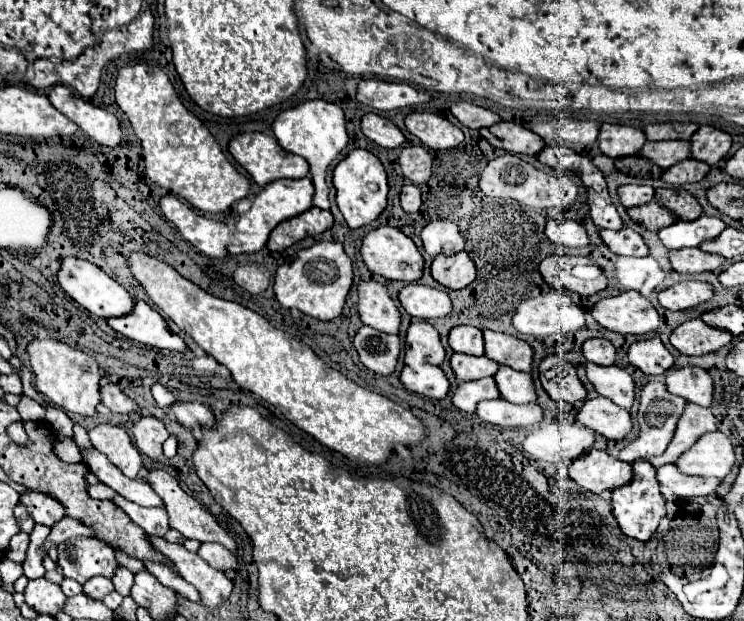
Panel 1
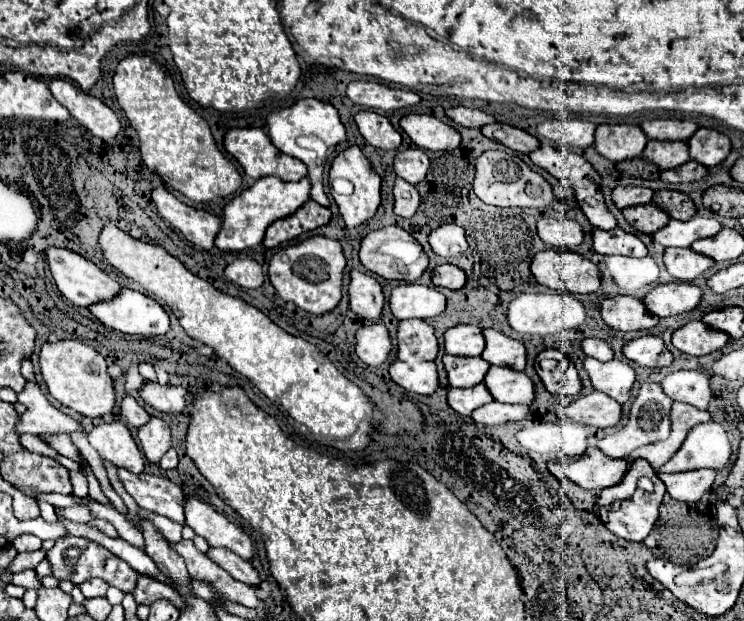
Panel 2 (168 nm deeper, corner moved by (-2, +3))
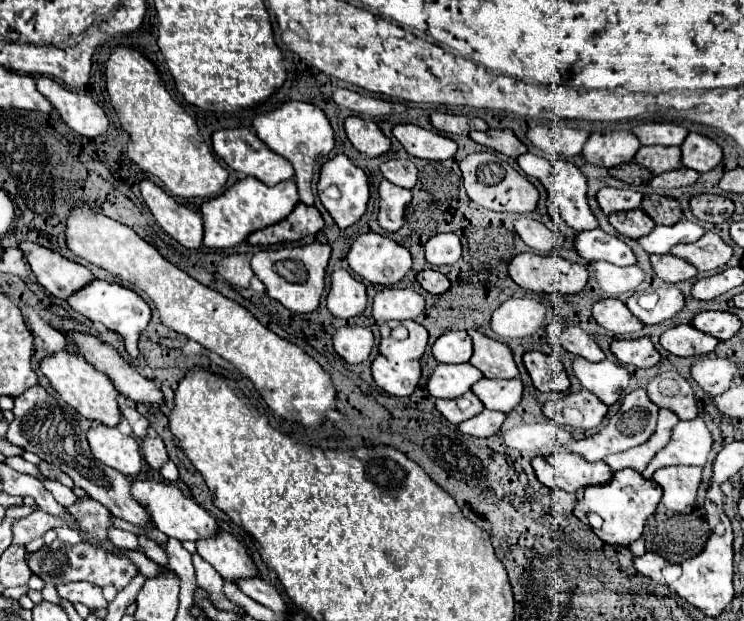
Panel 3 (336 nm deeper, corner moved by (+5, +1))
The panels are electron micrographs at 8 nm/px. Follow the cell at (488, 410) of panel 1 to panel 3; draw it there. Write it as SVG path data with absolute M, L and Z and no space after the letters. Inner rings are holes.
M483 410L481 414L465 420L459 424L459 430L463 434L469 434L469 436L475 436L475 438L489 438L493 436L501 424L505 420L505 414L503 412L493 412L493 410Z

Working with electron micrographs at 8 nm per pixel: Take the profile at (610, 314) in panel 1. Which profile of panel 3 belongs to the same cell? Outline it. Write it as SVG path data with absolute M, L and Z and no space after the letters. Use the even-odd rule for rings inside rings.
M605 298L601 302L597 302L593 306L593 318L599 326L603 326L605 330L611 330L615 334L631 334L643 328L641 322L637 322L637 318L633 318L633 314L629 314L629 308L625 306L625 302L617 300L617 298Z

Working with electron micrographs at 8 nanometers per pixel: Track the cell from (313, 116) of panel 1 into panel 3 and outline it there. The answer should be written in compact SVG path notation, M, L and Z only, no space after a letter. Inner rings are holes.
M289 100L289 102L281 104L277 110L257 116L253 120L253 128L265 146L269 146L273 152L281 154L283 158L287 158L293 164L295 182L299 188L299 200L307 206L313 206L314 195L311 192L311 176L313 176L313 168L316 164L313 160L317 161L319 156L328 155L335 146L334 131L325 112L313 104Z

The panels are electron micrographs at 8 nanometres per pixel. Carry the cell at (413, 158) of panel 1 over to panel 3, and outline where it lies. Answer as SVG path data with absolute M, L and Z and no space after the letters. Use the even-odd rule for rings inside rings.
M387 160L381 164L381 174L401 188L413 188L417 182L417 168L411 160Z

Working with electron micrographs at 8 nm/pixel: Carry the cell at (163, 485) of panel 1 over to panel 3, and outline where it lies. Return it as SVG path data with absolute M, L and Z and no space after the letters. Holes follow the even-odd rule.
M223 530L209 540L199 540L197 552L221 574L225 582L239 582L257 576L255 564L247 550Z

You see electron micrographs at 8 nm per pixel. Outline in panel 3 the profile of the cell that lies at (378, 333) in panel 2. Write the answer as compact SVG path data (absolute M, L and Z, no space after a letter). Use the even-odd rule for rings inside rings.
M341 326L333 332L333 348L349 364L365 362L373 348L373 332L363 326Z

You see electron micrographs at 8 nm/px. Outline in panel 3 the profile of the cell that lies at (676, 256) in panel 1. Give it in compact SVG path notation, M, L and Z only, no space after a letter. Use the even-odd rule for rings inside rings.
M663 254L651 256L651 266L653 272L663 280L663 282L681 282L681 280L689 280L697 276L697 268L691 266L689 262L683 262L681 258L675 258L673 254Z

